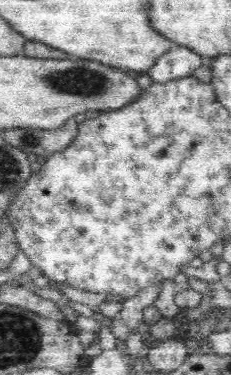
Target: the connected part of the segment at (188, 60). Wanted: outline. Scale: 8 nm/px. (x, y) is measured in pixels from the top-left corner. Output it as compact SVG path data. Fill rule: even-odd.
M175 46L172 50L162 55L146 74L155 83L168 83L192 75L200 67L211 68L210 57L203 57L194 51Z

